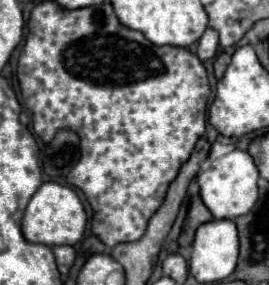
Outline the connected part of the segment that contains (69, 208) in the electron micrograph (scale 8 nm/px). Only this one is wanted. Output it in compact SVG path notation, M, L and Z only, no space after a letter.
M42 183L40 189L30 199L24 219L22 219L22 233L24 239L30 243L42 243L42 245L74 245L82 239L86 229L86 211L78 199L78 195L60 183Z

